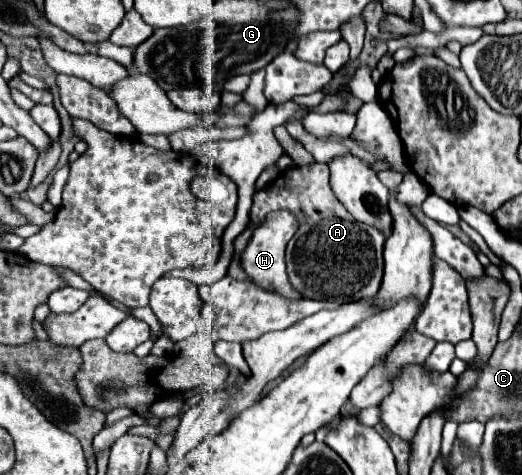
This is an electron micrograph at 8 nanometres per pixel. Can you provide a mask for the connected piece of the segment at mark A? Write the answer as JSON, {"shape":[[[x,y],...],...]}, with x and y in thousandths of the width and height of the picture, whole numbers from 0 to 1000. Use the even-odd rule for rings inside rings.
{"shape":[[[600,341],[596,349],[557,349],[542,358],[511,396],[489,404],[477,451],[481,476],[454,497],[450,531],[466,531],[489,472],[496,476],[508,451],[527,442],[554,442],[573,463],[573,484],[550,514],[550,577],[565,611],[573,611],[584,627],[630,632],[646,640],[722,619],[734,585],[738,493],[684,467],[642,417],[630,387],[626,345]]]}

